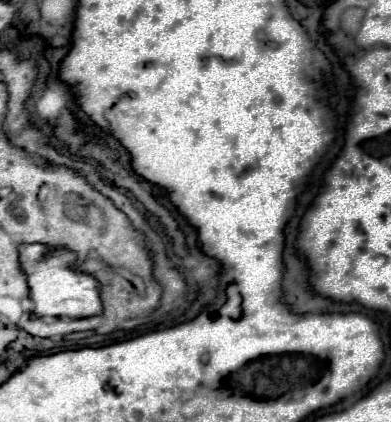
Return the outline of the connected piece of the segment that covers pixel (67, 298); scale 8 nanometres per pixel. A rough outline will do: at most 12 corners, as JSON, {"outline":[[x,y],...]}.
{"outline":[[22,243],[32,317],[102,313],[100,281],[76,253]]}

